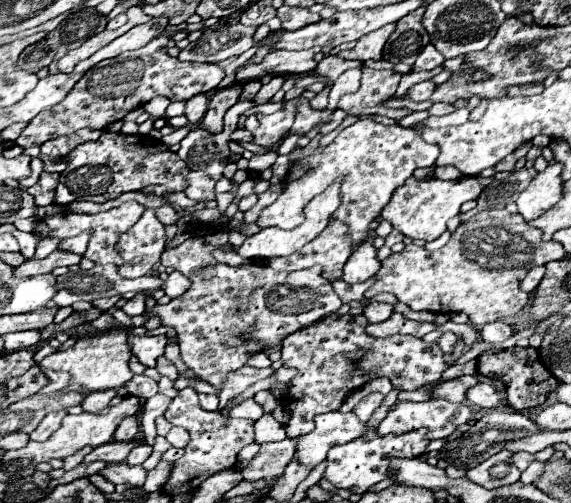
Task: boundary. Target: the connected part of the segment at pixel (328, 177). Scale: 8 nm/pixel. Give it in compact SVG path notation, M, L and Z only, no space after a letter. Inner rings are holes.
M358 118L352 126L340 130L336 140L324 148L324 152L314 152L310 156L302 156L300 150L294 150L290 156L294 164L286 178L286 190L280 198L260 212L256 224L260 228L278 227L291 230L304 220L304 206L320 194L326 186L330 186L338 176L344 176L342 192L340 192L340 208L334 212L338 220L342 220L350 228L350 238L354 244L364 242L368 234L368 224L380 214L380 210L388 204L392 192L412 176L416 168L434 166L440 150L434 144L424 142L424 138L414 132L414 128L402 128L400 124L384 126L374 122L372 118Z

